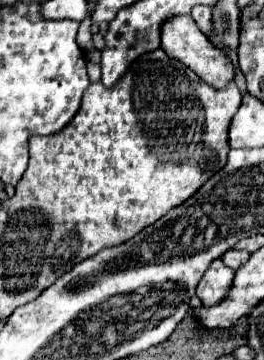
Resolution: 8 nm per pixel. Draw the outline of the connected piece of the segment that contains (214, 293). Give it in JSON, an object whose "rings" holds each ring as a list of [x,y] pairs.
{"rings":[[[215,259],[197,285],[197,297],[201,299],[203,307],[209,309],[213,305],[219,305],[229,295],[233,279],[235,271],[229,269],[221,259]]]}

